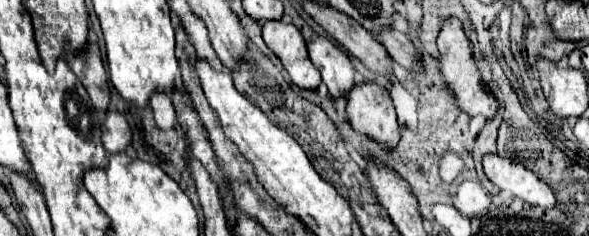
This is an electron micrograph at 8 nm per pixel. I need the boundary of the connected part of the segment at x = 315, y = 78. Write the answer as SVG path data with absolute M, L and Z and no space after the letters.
M267 20L263 24L263 40L269 50L283 62L293 84L311 90L321 84L321 76L307 56L307 44L293 24Z

